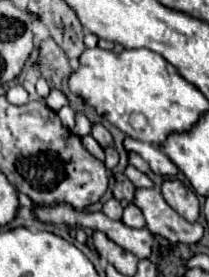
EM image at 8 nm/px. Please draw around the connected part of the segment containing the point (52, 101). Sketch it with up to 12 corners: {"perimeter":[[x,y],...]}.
{"perimeter":[[58,89],[39,101],[53,111],[69,105],[68,97]]}

